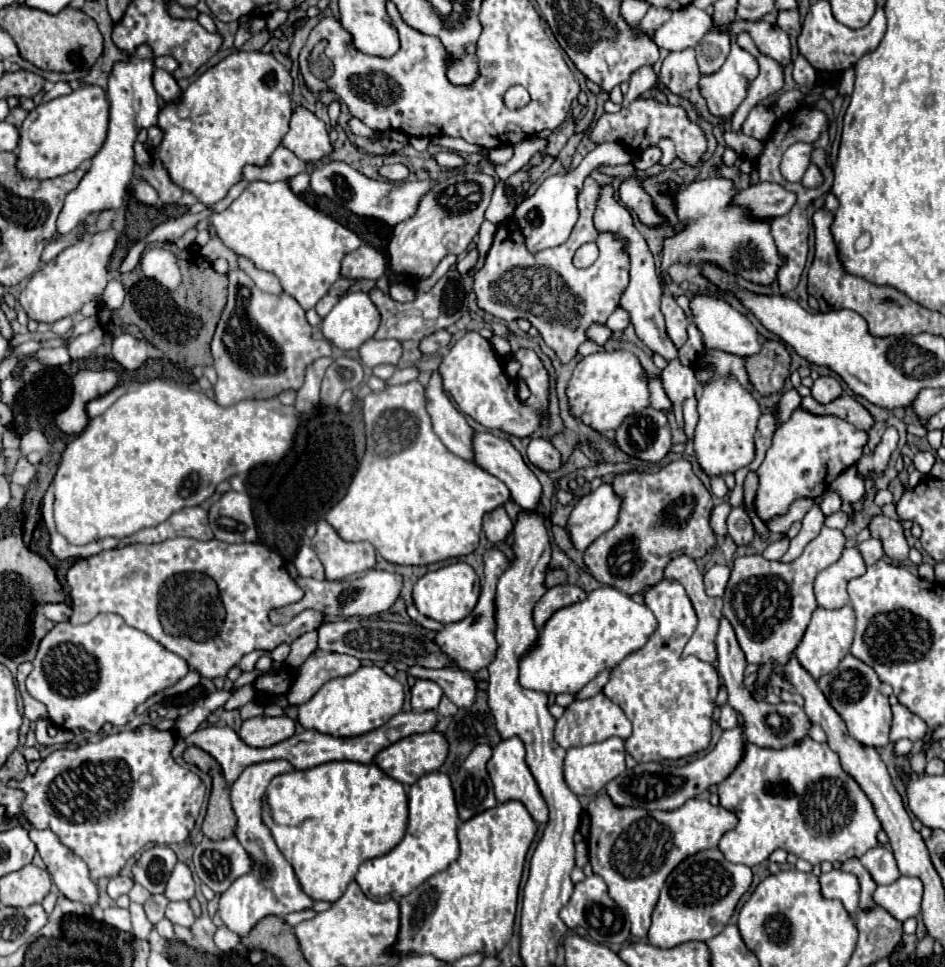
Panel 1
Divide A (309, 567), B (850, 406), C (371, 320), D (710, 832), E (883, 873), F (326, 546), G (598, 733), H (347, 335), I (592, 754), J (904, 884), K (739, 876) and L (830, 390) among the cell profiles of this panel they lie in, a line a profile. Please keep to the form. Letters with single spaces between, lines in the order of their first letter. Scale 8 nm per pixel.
A
B
C H
D
E
F
G
I
J
K
L

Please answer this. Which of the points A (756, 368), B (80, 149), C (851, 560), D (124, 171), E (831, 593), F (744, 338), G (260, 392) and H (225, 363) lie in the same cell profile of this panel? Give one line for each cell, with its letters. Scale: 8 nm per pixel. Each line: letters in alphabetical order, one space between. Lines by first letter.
A
B
C E
D
F
G H

